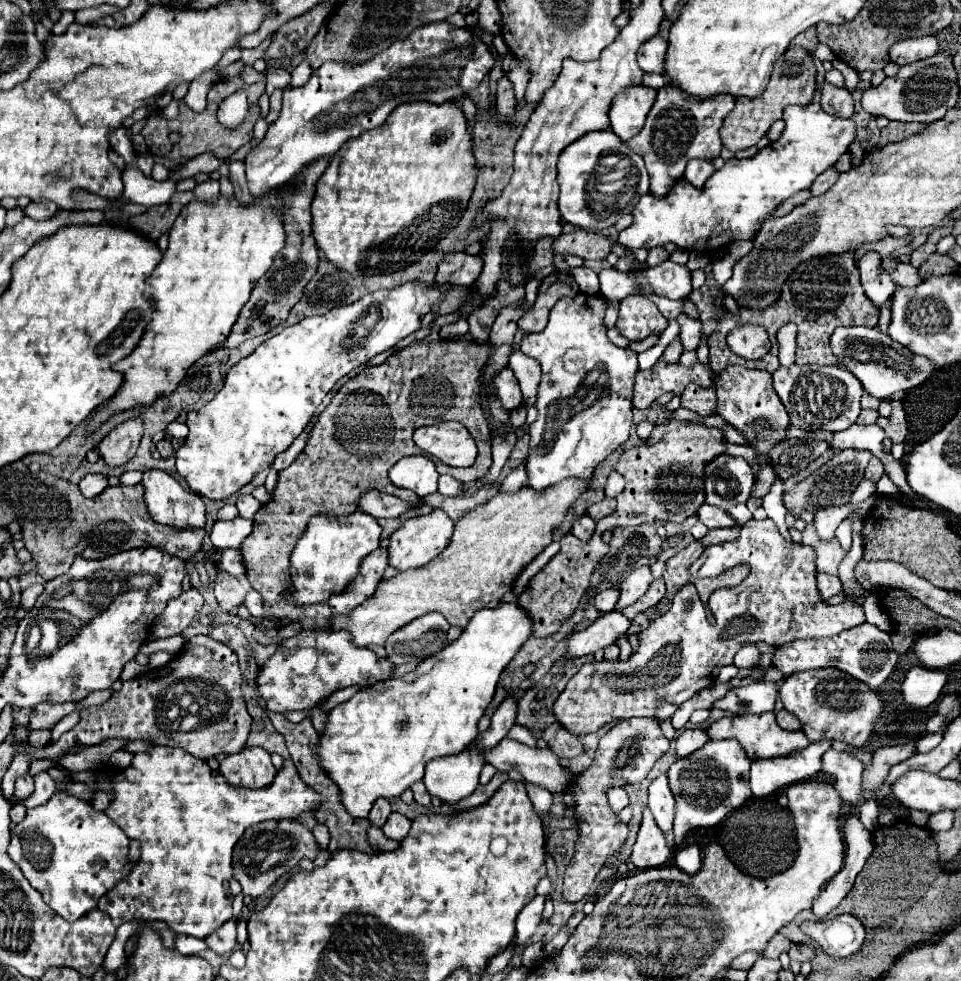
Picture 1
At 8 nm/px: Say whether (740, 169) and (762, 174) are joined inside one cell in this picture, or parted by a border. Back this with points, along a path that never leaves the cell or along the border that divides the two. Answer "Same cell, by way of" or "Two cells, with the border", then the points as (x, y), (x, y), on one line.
Same cell, by way of (749, 173)

